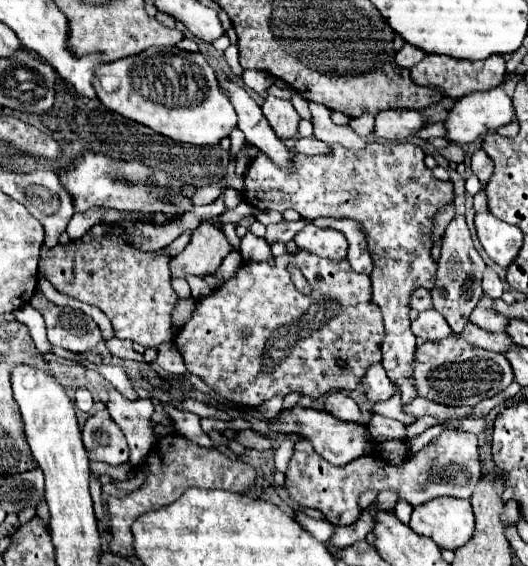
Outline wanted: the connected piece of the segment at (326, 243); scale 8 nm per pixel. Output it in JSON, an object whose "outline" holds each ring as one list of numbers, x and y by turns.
{"outline":[[307,222,305,228,295,236,295,244,305,252,331,260,345,260,347,256,347,240,341,232,331,228,317,228,311,222]]}

